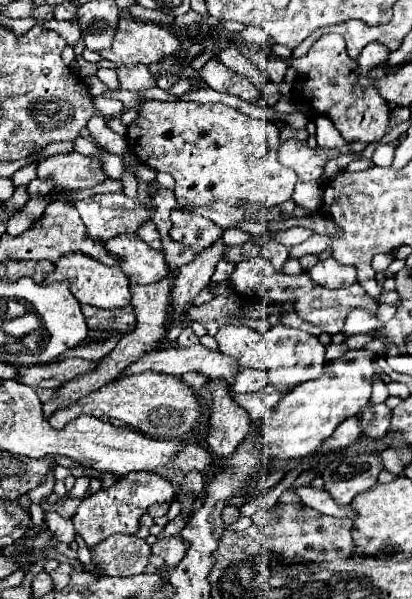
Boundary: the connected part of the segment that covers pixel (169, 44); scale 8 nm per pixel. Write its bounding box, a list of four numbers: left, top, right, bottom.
[97,19,179,65]

